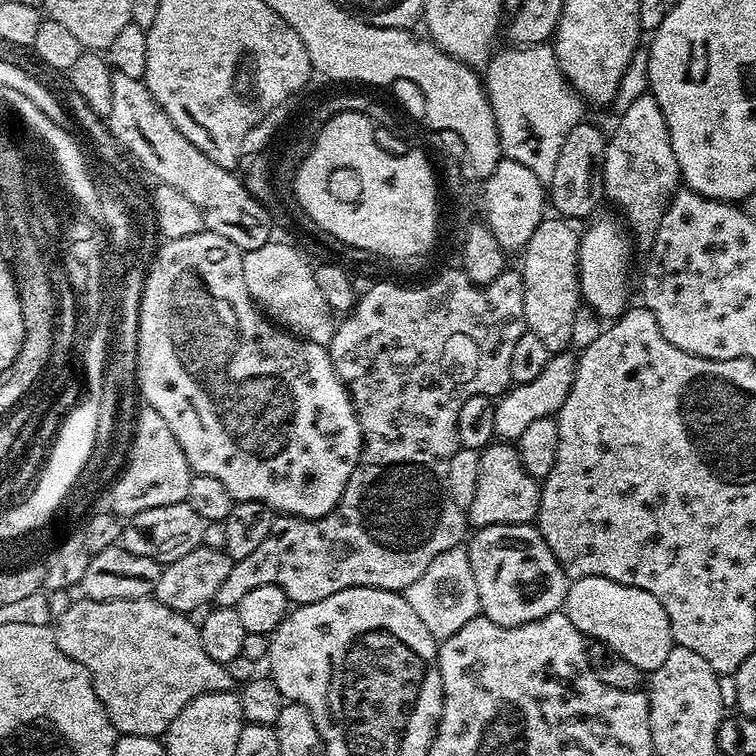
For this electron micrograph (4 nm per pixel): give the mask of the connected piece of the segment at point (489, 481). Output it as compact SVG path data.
M493 442L479 453L479 458L477 489L466 511L467 523L476 530L495 524L533 523L540 511L541 485L522 466L520 453L511 443Z

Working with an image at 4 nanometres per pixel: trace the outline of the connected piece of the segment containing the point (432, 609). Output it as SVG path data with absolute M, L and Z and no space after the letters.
M457 546L438 554L438 558L426 566L419 578L410 582L402 595L410 610L422 618L422 626L426 626L437 641L450 638L450 634L458 634L458 630L462 630L462 626L480 612L477 583L474 582L467 547Z

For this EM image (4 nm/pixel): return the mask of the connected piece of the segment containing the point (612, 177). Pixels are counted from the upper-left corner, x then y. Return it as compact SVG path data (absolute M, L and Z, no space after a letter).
M650 92L636 98L621 113L622 118L604 149L602 192L622 212L635 241L648 246L672 196L679 191L680 167L674 158L665 116Z

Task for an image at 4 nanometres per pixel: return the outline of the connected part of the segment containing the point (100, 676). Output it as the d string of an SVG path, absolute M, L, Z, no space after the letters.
M80 598L56 622L54 631L62 654L88 671L94 690L117 733L163 737L170 722L174 722L174 718L178 718L180 711L194 698L207 692L233 691L234 685L225 665L214 662L214 658L202 650L197 621L191 615L170 610L155 598L114 602Z

